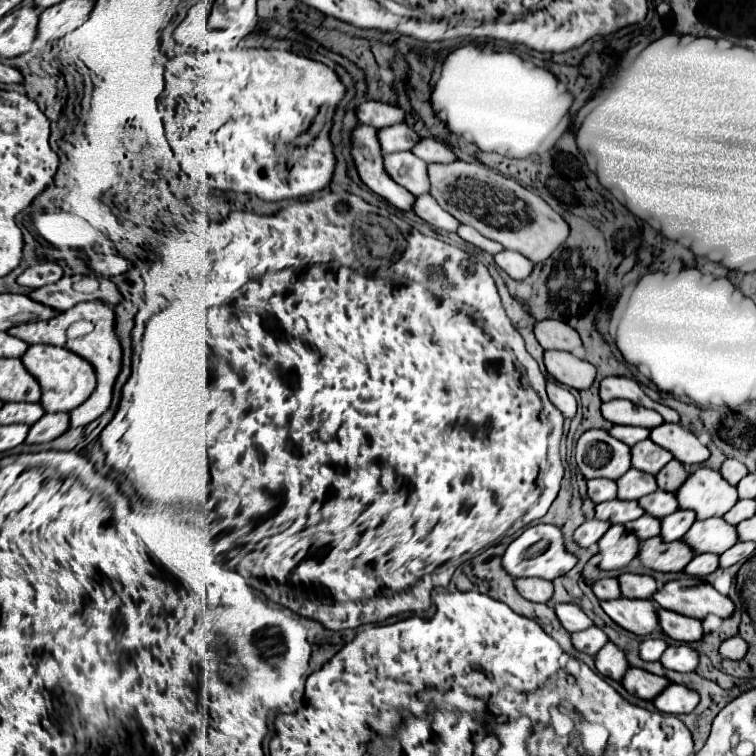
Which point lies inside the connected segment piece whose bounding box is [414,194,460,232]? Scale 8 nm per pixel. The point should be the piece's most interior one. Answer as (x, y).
(426, 207)

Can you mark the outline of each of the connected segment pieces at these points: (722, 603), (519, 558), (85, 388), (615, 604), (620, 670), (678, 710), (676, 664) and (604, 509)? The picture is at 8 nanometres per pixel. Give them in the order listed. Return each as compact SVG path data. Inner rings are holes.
M692 576L668 582L662 590L654 594L654 600L666 610L686 614L698 620L706 618L708 614L730 618L736 610L734 602L728 596L720 594L706 580ZM696 610L716 610L716 612L696 612Z
M534 524L528 526L508 548L502 558L504 570L512 574L514 578L542 578L542 580L554 580L558 576L564 576L578 564L578 558L570 554L564 546L564 532L554 524Z
M36 344L26 350L26 354L22 356L22 362L42 386L40 404L44 406L46 412L72 412L74 408L84 404L96 388L96 372L92 364L66 348Z
M620 598L602 602L602 608L616 624L638 636L650 636L660 628L658 612L652 600Z
M608 642L604 650L600 650L600 654L596 656L596 668L602 676L608 676L612 680L622 680L630 664L628 664L626 654L618 646Z
M670 684L656 700L656 708L666 714L688 714L700 702L700 694L682 684Z
M678 644L678 646L670 646L664 652L664 658L660 658L660 662L664 668L676 672L694 672L700 664L700 652L688 644Z
M608 500L596 506L596 518L600 520L608 520L612 524L626 524L632 522L636 518L640 518L644 514L644 510L640 508L640 504L636 500Z

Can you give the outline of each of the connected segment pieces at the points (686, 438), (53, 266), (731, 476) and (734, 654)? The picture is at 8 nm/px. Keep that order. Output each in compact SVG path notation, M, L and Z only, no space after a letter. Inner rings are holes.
M660 424L652 428L650 440L672 452L682 464L704 464L710 458L710 450L680 424Z
M38 262L30 268L26 268L18 276L18 284L28 286L28 288L40 288L44 284L52 284L62 276L62 268L56 262Z
M726 458L724 460L724 464L722 464L722 470L720 470L720 474L732 484L732 486L736 486L746 474L748 474L748 468L740 462L740 460L734 460L734 458Z
M734 636L734 638L728 638L726 642L722 642L720 646L720 654L724 658L730 658L730 660L742 660L746 654L748 654L748 642L740 636Z

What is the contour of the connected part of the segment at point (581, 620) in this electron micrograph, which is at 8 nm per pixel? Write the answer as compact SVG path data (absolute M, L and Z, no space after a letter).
M556 604L556 616L560 618L568 632L578 632L594 626L594 622L576 604Z

